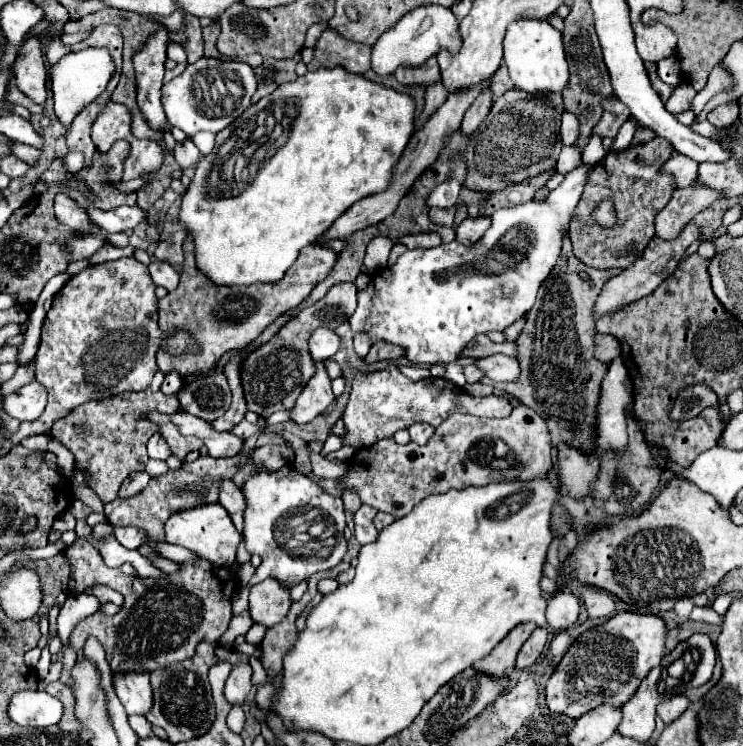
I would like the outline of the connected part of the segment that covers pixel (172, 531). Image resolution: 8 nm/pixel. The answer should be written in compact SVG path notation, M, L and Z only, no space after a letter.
M213 503L173 513L165 521L165 541L181 545L213 565L233 565L237 547L241 543L241 533L235 529L231 517L227 517L227 511L219 503Z

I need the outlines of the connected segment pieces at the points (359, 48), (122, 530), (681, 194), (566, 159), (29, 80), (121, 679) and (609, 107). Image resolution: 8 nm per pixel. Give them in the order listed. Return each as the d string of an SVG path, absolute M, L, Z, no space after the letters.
M327 29L315 47L313 61L307 67L309 71L315 71L319 67L333 69L341 65L349 73L363 75L365 71L369 71L369 53L369 45L345 41L333 29Z
M113 527L113 535L127 549L139 549L143 547L143 543L149 543L147 535L137 527Z
M685 187L677 189L669 205L655 217L655 235L671 241L679 237L683 227L703 209L707 209L715 199L721 199L713 189L707 187Z
M563 146L556 169L566 175L581 164L581 152L575 146Z
M31 37L21 45L13 69L15 69L17 89L35 103L43 105L47 99L47 85L45 85L47 69L45 69L43 45L37 37Z
M125 671L113 673L113 689L129 715L145 715L153 705L149 673Z
M609 99L601 101L601 109L603 109L603 115L601 115L599 123L593 127L593 135L615 139L619 127L625 123L625 119L631 113L621 101L609 101Z

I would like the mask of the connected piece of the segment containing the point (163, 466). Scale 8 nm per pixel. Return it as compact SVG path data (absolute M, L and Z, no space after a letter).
M149 459L149 463L147 463L145 471L149 473L149 477L159 477L159 475L167 473L167 471L169 471L169 467L167 467L167 463L165 463L165 461L157 461L157 459Z

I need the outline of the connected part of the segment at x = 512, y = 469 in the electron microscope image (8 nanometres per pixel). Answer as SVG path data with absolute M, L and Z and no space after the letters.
M519 405L507 419L481 419L463 413L453 413L443 425L437 427L431 443L419 447L413 441L409 445L397 445L393 439L383 439L371 445L369 449L359 449L355 457L349 461L347 477L339 479L339 487L355 489L365 505L375 507L377 511L389 513L395 519L411 513L413 505L423 501L427 495L445 493L449 489L465 489L465 487L481 487L489 483L501 481L533 481L545 477L553 469L553 441L547 429L547 423L529 407Z

